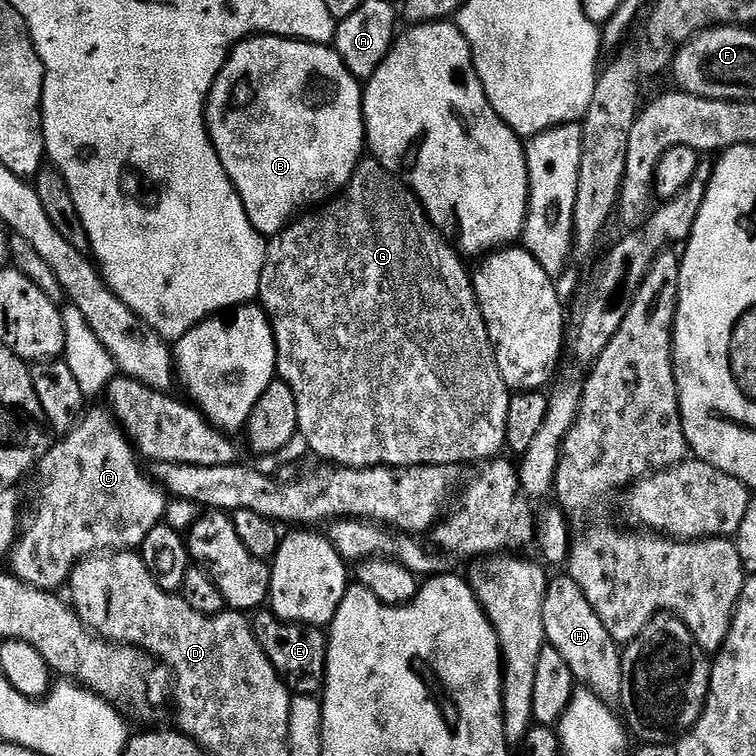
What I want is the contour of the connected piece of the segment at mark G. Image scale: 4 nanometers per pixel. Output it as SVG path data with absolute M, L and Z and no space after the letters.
M374 158L361 159L344 191L313 212L316 212L313 216L301 215L295 222L289 223L283 232L267 241L268 253L258 297L259 307L264 309L272 323L276 371L279 379L284 380L290 390L294 390L294 399L298 402L299 432L306 438L309 453L313 457L321 456L324 459L321 461L341 468L377 468L383 464L387 468L452 464L466 466L468 462L481 463L495 459L506 446L507 411L512 392L502 380L495 345L486 330L482 310L476 301L472 276L469 269L468 272L464 269L465 261L460 253L430 223L419 198L408 189L408 185Z

